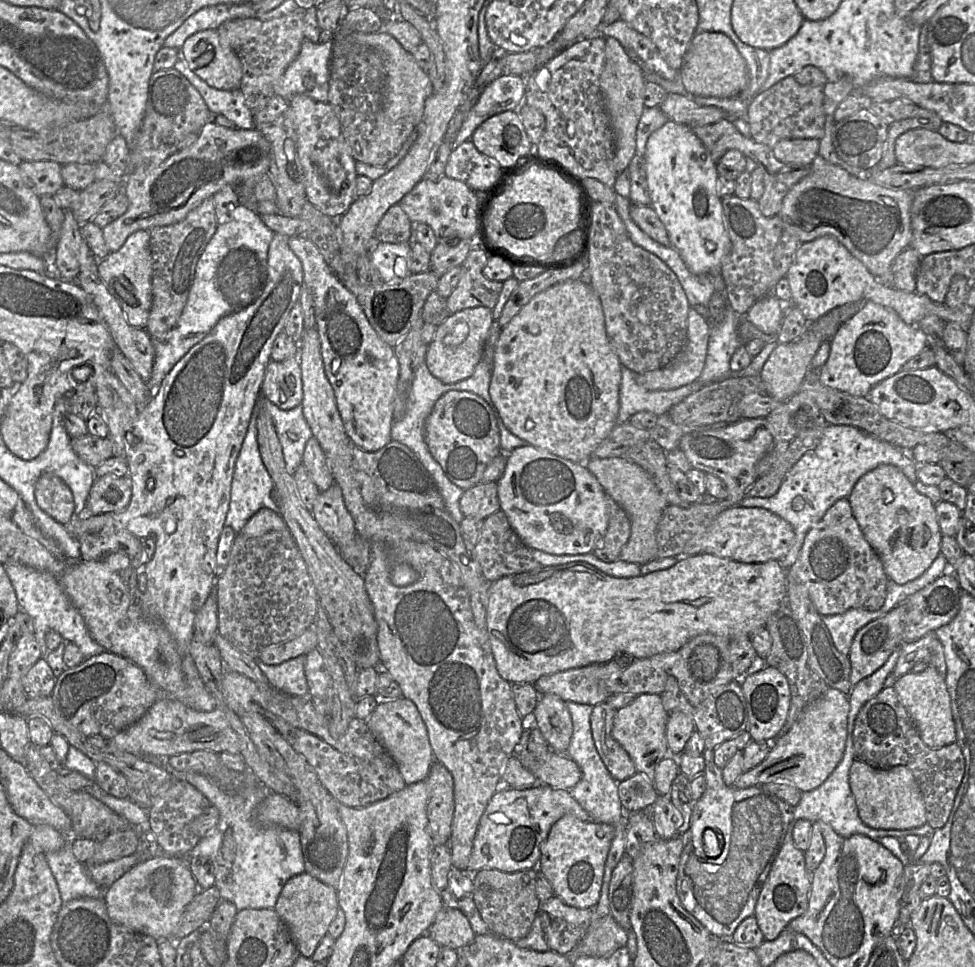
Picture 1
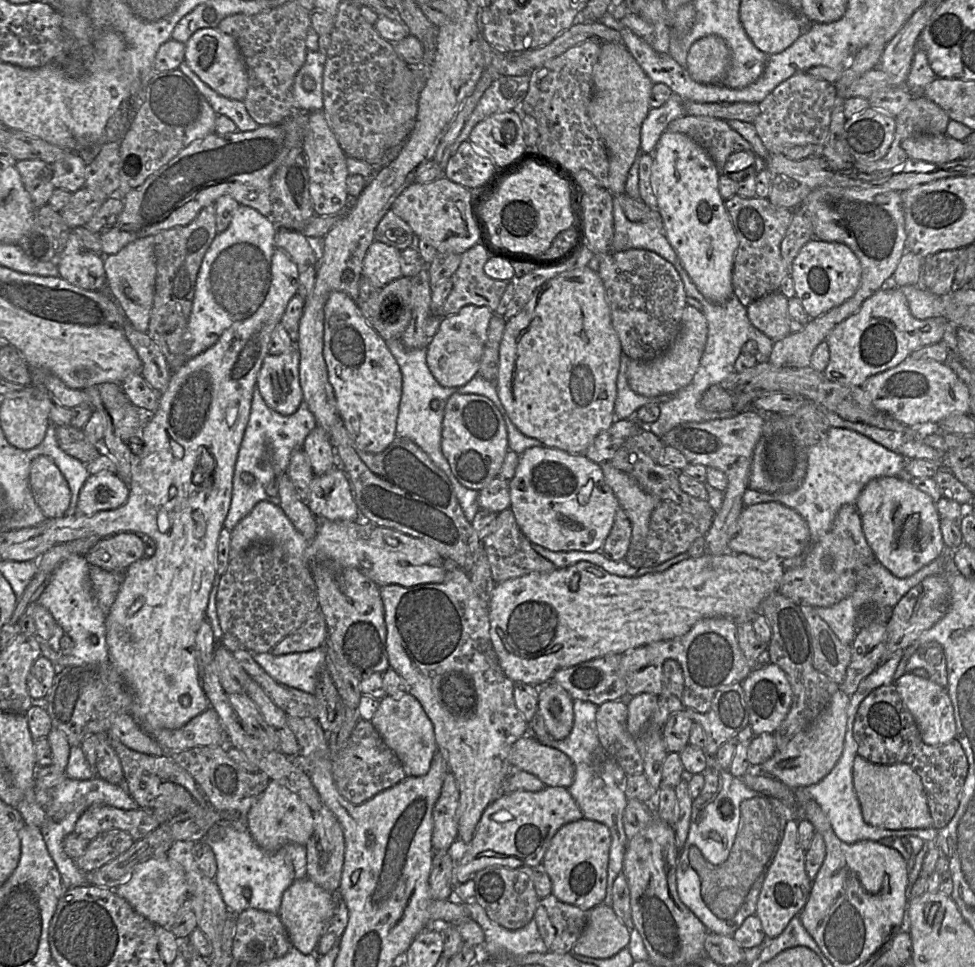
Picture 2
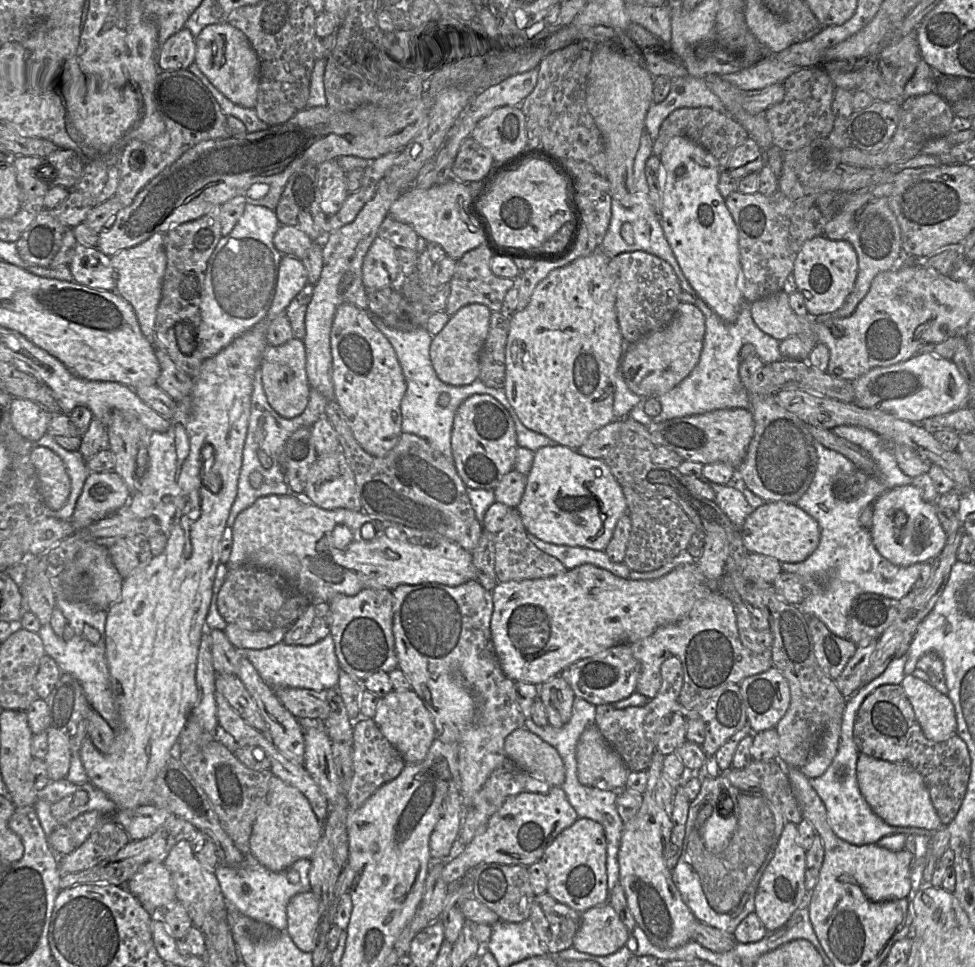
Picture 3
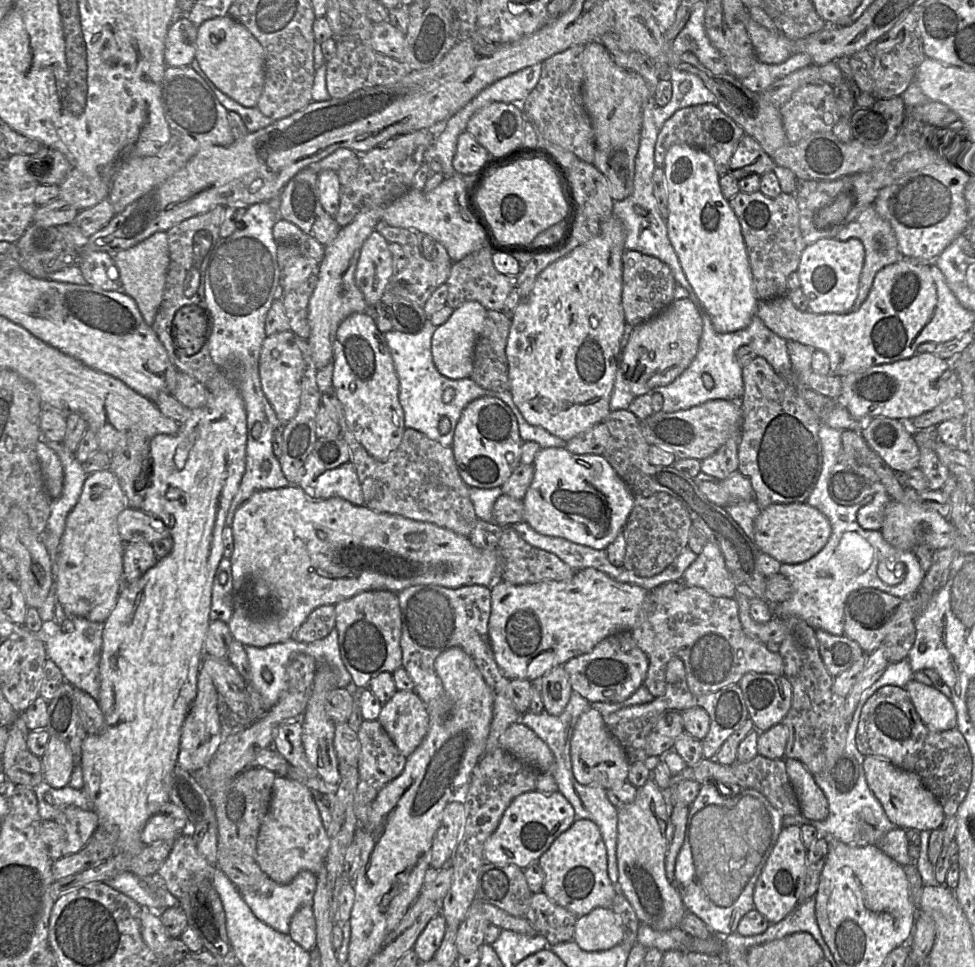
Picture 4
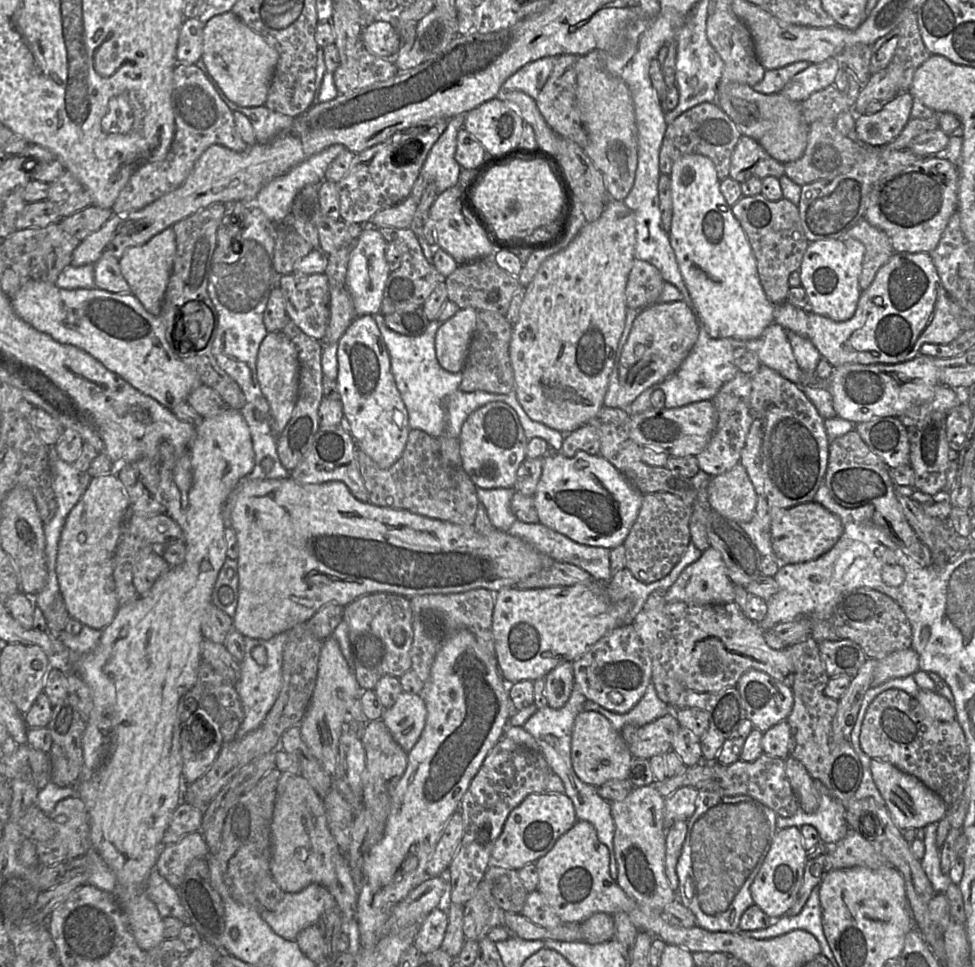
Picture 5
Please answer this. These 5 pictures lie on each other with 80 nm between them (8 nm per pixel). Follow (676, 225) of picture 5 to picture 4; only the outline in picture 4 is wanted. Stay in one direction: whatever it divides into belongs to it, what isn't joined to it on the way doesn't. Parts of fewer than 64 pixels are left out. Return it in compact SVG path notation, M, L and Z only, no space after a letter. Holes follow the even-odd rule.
M673 145L667 151L662 169L668 192L669 216L667 233L682 270L719 333L730 333L746 328L756 316L760 300L755 294L747 249L741 225L720 189L719 175L714 160L707 153L686 145Z

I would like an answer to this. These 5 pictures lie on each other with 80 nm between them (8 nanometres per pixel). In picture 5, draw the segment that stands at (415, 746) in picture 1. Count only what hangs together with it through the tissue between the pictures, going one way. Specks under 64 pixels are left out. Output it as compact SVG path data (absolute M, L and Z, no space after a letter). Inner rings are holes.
M402 691L395 703L384 709L381 721L396 743L408 754L424 729L426 715L422 696Z

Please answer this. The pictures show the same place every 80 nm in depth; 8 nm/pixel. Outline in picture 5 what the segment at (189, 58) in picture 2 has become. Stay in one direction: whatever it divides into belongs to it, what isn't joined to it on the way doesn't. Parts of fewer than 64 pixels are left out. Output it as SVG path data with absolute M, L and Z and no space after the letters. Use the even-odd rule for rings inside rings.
M232 11L216 15L205 23L201 59L230 101L242 107L265 104L279 54Z

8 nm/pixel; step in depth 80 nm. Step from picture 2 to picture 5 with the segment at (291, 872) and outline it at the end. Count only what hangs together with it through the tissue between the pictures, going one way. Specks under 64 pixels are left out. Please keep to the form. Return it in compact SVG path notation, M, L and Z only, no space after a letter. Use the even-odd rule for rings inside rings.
M312 883L300 892L284 893L282 901L273 911L260 909L262 919L280 937L296 941L298 933L317 924L322 915L337 907L331 893L322 885Z

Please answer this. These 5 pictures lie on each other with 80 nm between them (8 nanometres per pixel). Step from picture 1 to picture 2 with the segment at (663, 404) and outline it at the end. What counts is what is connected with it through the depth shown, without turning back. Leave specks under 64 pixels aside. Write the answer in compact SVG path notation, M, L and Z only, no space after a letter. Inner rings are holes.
M621 353L620 368L617 376L617 395L614 406L615 419L623 420L633 418L636 411L649 403L660 405L671 397L671 395L659 395L647 397L633 391L627 381L626 370L630 358Z

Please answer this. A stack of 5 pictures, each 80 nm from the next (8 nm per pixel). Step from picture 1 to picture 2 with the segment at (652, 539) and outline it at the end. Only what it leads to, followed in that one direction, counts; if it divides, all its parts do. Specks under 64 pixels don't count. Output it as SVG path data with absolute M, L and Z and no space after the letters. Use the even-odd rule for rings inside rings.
M609 461L600 463L600 466L605 482L631 522L630 544L642 541L648 533L651 514L661 500L644 492L631 476L616 469Z

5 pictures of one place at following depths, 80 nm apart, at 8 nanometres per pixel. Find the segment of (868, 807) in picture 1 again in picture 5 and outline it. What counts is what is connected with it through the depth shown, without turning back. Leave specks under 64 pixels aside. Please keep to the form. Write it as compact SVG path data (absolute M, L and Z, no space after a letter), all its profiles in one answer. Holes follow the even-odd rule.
M872 759L872 777L893 822L901 829L924 828L930 823L938 823L947 813L945 801L915 776L905 773L889 762Z

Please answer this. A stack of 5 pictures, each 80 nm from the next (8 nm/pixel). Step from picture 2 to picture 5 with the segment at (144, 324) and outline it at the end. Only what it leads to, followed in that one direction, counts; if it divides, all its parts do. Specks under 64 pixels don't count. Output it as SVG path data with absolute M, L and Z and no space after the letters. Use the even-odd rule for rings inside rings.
M168 227L141 246L127 249L119 259L121 273L130 287L130 292L152 315L158 316L162 309L166 289L176 253L176 237L173 227Z

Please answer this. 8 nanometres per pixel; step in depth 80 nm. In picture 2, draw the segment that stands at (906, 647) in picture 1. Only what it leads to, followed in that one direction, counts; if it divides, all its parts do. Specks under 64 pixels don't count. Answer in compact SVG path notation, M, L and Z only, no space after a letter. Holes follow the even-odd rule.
M926 643L911 655L906 663L906 672L911 673L915 668L925 669L929 679L939 686L947 688L946 659L939 643Z

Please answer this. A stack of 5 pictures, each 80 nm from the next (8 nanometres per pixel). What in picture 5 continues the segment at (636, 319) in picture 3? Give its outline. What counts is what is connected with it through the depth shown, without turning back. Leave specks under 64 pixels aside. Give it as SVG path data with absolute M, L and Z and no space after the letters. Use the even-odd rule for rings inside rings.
M635 258L625 289L627 308L644 309L659 303L664 283L665 280L655 266Z

